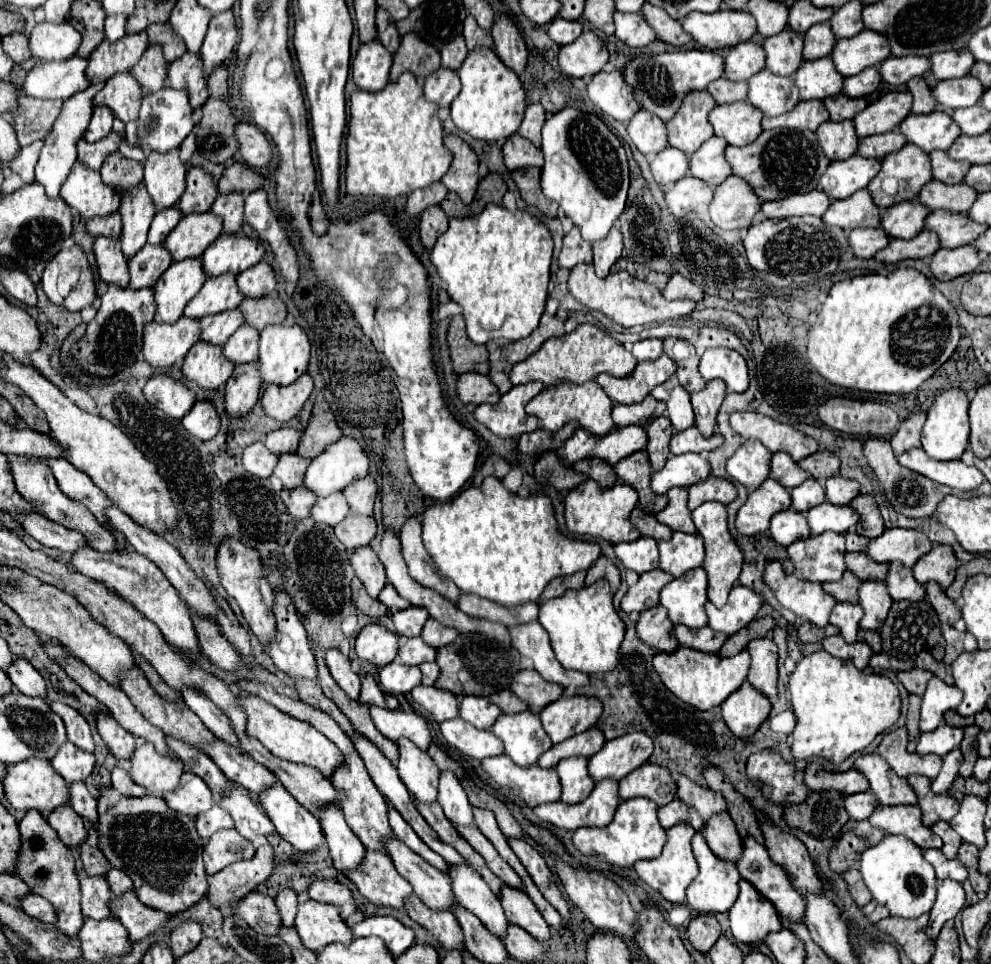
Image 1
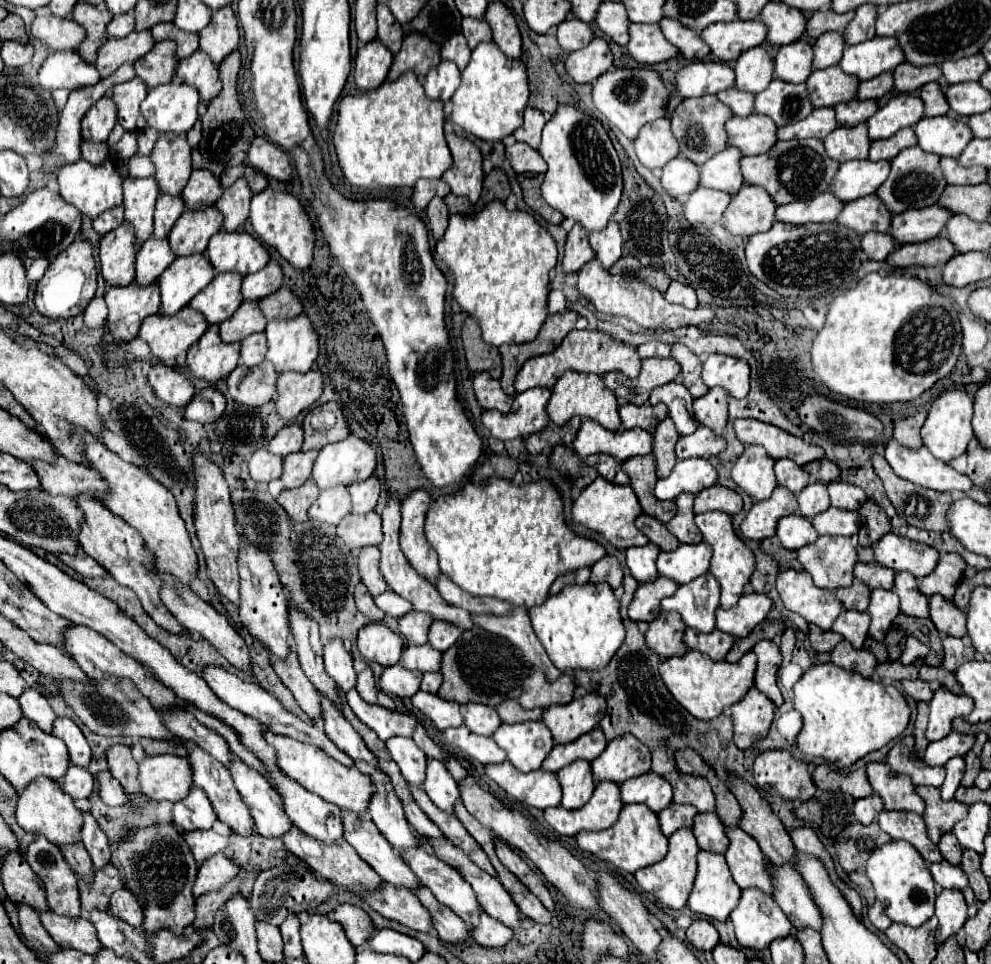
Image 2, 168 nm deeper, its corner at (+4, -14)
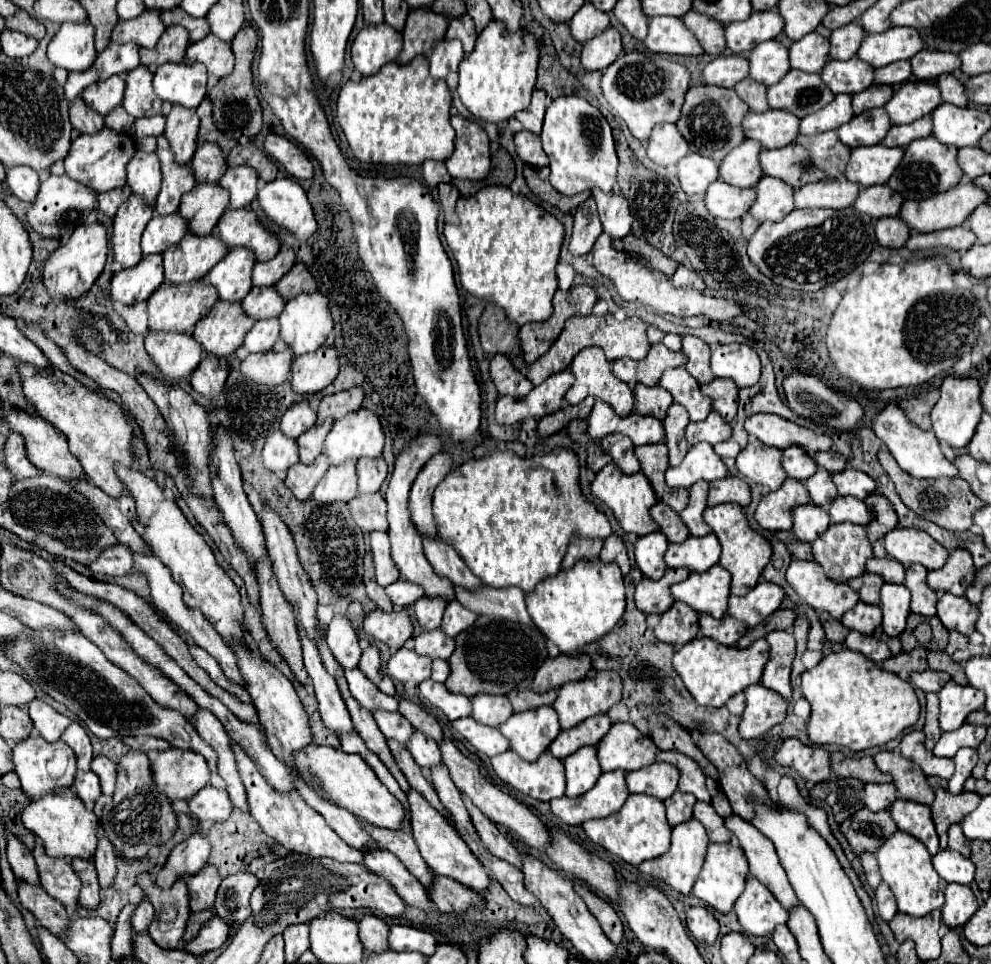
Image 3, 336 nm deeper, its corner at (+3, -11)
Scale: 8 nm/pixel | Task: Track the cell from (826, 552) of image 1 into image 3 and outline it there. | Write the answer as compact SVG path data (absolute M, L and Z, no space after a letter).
M853 523L831 525L811 543L811 551L813 551L813 561L817 561L823 567L823 573L833 581L849 581L853 577L861 577L865 573L865 561L873 557L871 543L865 535L865 527Z

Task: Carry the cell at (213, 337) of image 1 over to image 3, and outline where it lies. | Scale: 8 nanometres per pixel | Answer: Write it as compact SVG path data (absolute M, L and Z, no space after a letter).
M253 287L241 301L243 313L255 321L273 319L283 311L285 301L273 291L273 287Z

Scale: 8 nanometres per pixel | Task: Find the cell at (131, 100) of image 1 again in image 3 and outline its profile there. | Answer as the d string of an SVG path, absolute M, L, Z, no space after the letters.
M143 65L129 71L125 77L123 107L135 119L161 115L163 111L163 103L157 99L157 95L153 95L151 81L153 81L153 73Z

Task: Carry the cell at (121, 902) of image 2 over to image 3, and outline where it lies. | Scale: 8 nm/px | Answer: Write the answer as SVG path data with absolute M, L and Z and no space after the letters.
M143 899L143 901L135 907L135 911L133 911L133 915L131 915L131 925L133 925L135 931L145 931L145 929L149 927L149 923L153 921L153 917L155 917L153 905L147 903L147 899Z

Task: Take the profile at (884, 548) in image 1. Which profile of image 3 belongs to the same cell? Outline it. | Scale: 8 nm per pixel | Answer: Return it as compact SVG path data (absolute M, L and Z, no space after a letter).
M893 529L883 539L887 555L903 565L919 563L931 571L943 567L949 555L943 545L919 529Z

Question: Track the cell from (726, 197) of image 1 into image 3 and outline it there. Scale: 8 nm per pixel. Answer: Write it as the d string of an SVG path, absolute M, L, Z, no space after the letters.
M763 177L755 185L755 201L749 207L749 215L763 221L781 221L787 213L793 211L793 189L787 187L787 183L781 183L781 179Z

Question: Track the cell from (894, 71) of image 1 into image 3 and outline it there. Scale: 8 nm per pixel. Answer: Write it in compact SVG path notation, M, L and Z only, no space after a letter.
M923 51L911 57L911 73L917 81L933 81L943 73L953 73L959 65L957 55L945 55L943 51Z

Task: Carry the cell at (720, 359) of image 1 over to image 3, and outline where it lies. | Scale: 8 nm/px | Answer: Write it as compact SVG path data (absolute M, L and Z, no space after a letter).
M741 343L721 345L711 353L711 371L715 377L733 379L739 389L751 387L759 379L759 355Z

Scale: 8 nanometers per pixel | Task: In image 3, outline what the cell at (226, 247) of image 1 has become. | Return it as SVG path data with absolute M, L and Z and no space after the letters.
M225 211L225 215L219 219L217 227L215 227L215 235L229 247L247 247L255 253L257 261L269 261L277 255L279 251L279 241L273 233L269 233L265 227L261 227L261 223L257 221L257 215L253 211Z

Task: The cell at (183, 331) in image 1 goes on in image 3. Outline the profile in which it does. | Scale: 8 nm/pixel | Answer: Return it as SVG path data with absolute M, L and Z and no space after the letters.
M201 279L201 283L193 283L193 287L181 287L181 291L173 291L169 283L163 283L153 299L149 299L149 331L161 331L161 333L193 333L195 325L213 309L217 303L217 291Z

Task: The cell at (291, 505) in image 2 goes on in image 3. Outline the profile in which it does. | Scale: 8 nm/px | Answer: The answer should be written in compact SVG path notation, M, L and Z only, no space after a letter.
M319 455L315 459L315 463L311 463L311 465L297 463L287 471L285 485L291 489L291 493L295 495L297 501L307 501L327 469L329 469L329 463L325 463L323 455Z

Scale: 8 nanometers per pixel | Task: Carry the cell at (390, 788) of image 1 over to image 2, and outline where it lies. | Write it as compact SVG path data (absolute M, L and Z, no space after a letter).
M322 698L322 722L324 722L326 736L342 752L346 752L350 758L360 758L360 760L370 762L372 766L378 766L374 754L370 754L370 750L366 748L364 740L356 734L352 724L348 720L344 720L342 712L336 710L336 706L332 706L332 702L328 702L326 698Z

